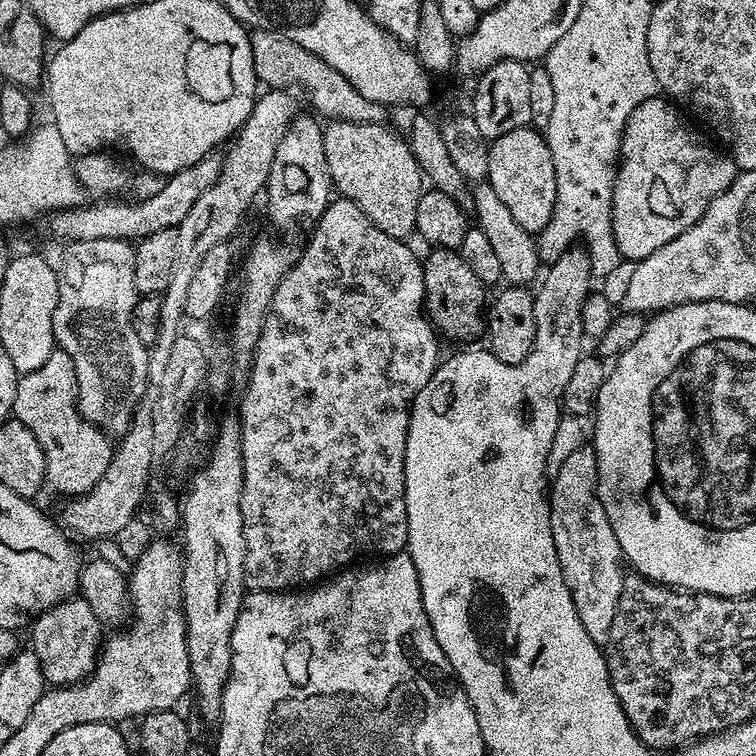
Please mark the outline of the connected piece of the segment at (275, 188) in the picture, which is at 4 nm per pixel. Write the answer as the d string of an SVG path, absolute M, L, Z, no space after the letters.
M297 115L286 130L282 142L278 142L278 150L274 150L274 162L270 162L266 197L268 216L276 228L288 228L307 216L319 217L328 207L334 192L330 166L326 166L324 128L319 124L321 121L315 115L312 116Z

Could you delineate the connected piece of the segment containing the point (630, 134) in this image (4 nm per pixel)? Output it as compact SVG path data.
M657 95L642 102L642 106L630 114L624 127L616 181L612 187L612 225L614 242L625 261L644 260L654 254L654 250L666 246L666 242L674 242L682 230L694 226L694 222L702 218L706 206L710 206L712 199L722 194L722 190L729 188L738 174L736 163L727 151L721 150L715 143L700 144L691 126L679 114L675 103Z

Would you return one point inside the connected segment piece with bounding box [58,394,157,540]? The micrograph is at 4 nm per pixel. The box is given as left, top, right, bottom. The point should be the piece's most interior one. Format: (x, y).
(108, 508)

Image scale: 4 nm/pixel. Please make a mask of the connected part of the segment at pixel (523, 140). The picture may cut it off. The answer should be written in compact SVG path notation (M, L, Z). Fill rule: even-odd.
M529 126L510 130L510 134L502 134L491 141L486 183L494 186L498 198L502 198L502 203L510 209L510 215L523 230L538 234L546 222L550 222L556 197L554 158L550 158L550 146L537 129Z

